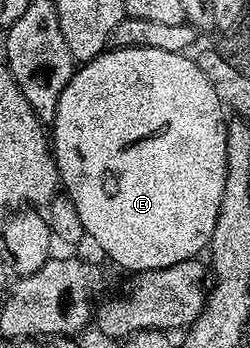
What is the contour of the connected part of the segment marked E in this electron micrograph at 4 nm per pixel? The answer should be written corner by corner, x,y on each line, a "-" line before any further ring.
108,49
103,54
98,55
95,59
90,59
87,63
82,64
72,75
69,85
65,85
65,89
61,93
61,97
57,101
57,113
55,114
55,122
49,131
49,142
53,148
55,164
59,170
59,181
62,190
66,196
73,201
76,206
78,215
81,216
81,225
88,240
92,239
113,262
119,267
124,267
130,273
138,273
140,271
160,271
169,265
177,265
186,259
194,259
200,254
199,250
206,248
213,237
213,225
217,225
217,209
221,206
222,189
225,186
226,173
226,131
228,120
223,119
225,116
225,108
223,103
217,97
217,93
213,89
213,85
209,85
209,77
205,77
205,73
201,73
198,62
194,58
188,57
186,54
178,55
177,53
165,53
165,49

